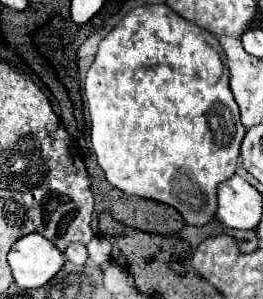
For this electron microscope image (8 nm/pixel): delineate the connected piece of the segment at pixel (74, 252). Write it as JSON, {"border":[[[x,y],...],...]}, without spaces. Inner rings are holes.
{"border":[[[71,244],[65,252],[65,258],[69,260],[69,262],[73,262],[73,264],[77,264],[77,266],[85,266],[87,264],[87,260],[89,260],[89,256],[87,256],[87,248],[83,246],[83,244]]]}

